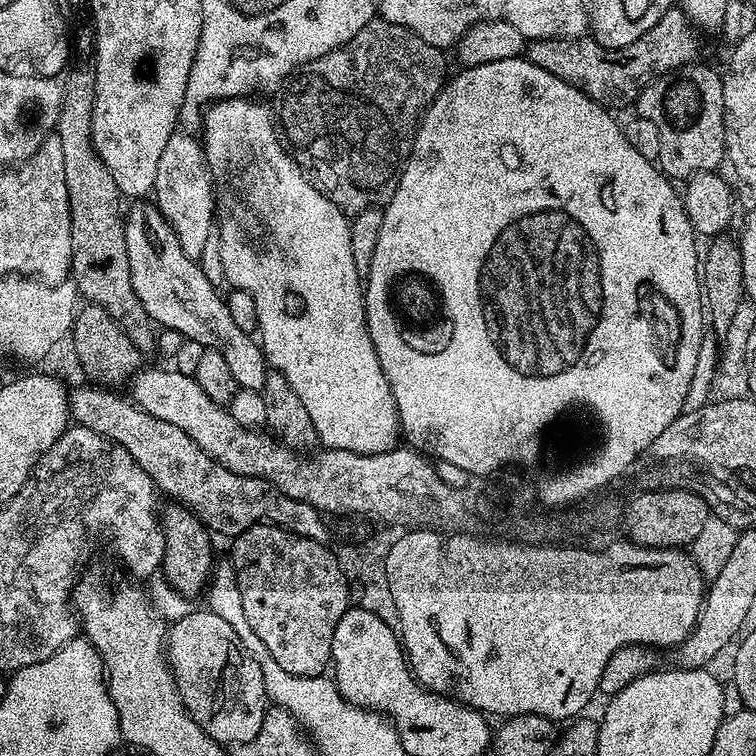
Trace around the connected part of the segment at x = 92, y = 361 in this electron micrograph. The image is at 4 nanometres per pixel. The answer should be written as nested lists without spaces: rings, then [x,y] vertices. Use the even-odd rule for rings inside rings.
[[[85,303],[77,311],[76,319],[72,321],[70,341],[80,364],[89,381],[100,386],[120,386],[123,382],[131,381],[137,372],[141,371],[142,352],[136,348],[134,342],[124,333],[119,320],[112,317],[100,304]]]

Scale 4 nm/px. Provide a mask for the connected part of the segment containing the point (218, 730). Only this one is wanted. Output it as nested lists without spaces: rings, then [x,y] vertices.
[[[191,610],[184,618],[170,624],[166,632],[168,662],[176,679],[180,697],[184,700],[186,710],[194,718],[194,722],[198,722],[198,726],[202,726],[202,730],[209,738],[219,744],[244,746],[257,736],[268,709],[262,670],[251,652],[244,649],[238,634],[234,634],[234,626],[230,626],[226,618],[218,618],[218,614],[210,610],[203,611]]]

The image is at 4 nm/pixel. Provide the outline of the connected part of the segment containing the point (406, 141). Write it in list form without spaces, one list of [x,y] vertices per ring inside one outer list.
[[[374,18],[366,26],[362,26],[362,30],[358,30],[358,34],[354,34],[354,38],[350,38],[350,42],[330,50],[330,54],[322,54],[322,58],[314,58],[301,65],[279,85],[280,105],[274,108],[274,120],[278,125],[278,132],[282,137],[284,147],[289,155],[296,160],[296,165],[304,171],[305,176],[312,181],[314,187],[326,198],[330,198],[330,202],[337,204],[344,213],[364,212],[367,208],[374,207],[375,204],[383,206],[394,194],[404,161],[412,153],[412,140],[416,136],[420,118],[423,116],[425,108],[431,104],[433,98],[444,87],[446,77],[449,75],[448,60],[444,56],[447,55],[441,49],[430,46],[430,42],[422,42],[422,38],[418,38],[418,34],[389,20]]]

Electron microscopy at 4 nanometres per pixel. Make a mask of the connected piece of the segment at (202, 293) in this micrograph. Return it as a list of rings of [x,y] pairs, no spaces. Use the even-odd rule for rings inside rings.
[[[136,202],[132,209],[126,212],[124,220],[126,250],[129,256],[130,278],[133,279],[135,294],[141,299],[146,314],[161,328],[173,328],[186,340],[193,340],[204,347],[218,349],[230,365],[230,374],[234,374],[237,389],[245,388],[251,392],[260,392],[264,386],[264,379],[270,370],[270,365],[264,358],[263,347],[258,343],[257,337],[242,330],[234,323],[230,315],[227,299],[219,296],[217,285],[212,284],[206,274],[202,274],[199,263],[191,260],[178,246],[178,238],[174,230],[164,221],[164,216],[152,202]]]

